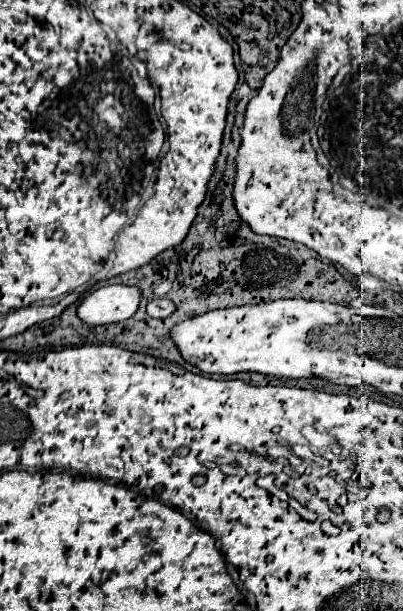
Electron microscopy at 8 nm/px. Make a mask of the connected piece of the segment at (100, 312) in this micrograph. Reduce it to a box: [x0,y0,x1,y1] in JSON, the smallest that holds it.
[78,284,140,324]

